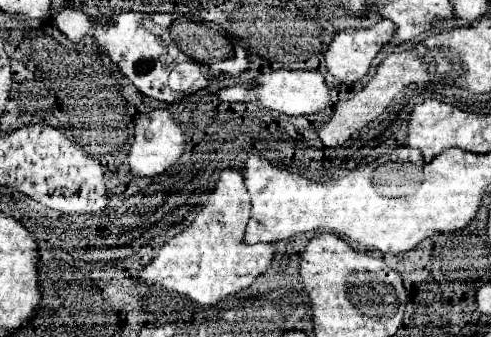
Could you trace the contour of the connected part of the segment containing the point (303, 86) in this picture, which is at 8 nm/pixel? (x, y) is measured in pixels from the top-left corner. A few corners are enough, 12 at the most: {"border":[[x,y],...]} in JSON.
{"border":[[267,71],[219,99],[303,117],[331,107],[319,71]]}

